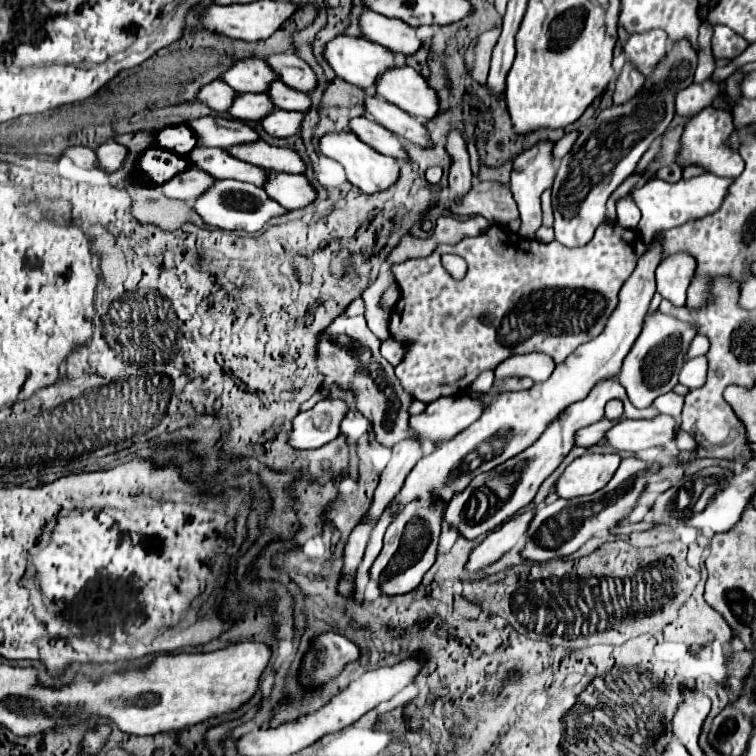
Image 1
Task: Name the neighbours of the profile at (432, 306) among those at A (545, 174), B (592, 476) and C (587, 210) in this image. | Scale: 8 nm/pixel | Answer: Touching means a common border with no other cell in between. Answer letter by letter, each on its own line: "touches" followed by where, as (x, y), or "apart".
A: touches (524, 237)
B: apart
C: touches (578, 246)

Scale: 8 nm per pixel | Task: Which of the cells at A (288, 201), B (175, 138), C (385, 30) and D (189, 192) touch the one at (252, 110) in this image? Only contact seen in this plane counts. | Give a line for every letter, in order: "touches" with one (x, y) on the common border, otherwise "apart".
A: apart
B: apart
C: apart
D: apart

